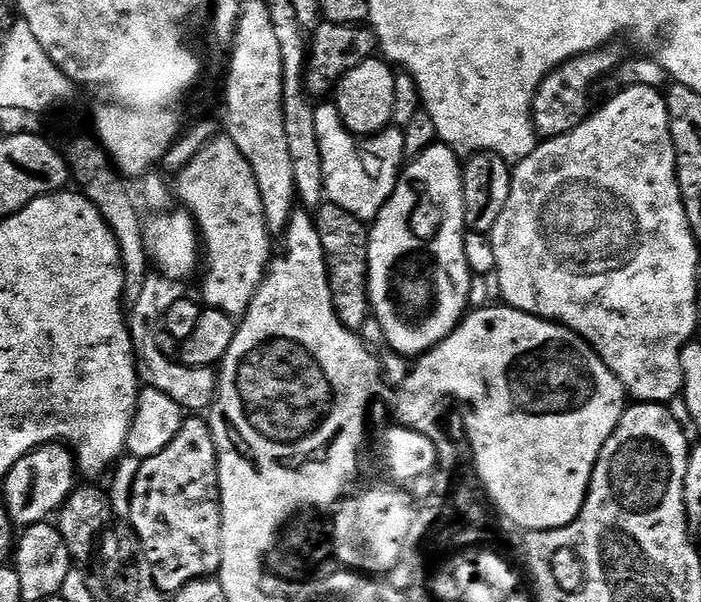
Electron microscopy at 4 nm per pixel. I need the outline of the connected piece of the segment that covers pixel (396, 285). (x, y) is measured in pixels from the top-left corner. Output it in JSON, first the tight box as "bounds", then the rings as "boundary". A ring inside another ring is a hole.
{"bounds":[368,142,474,358],"boundary":[[[439,142],[431,144],[429,148],[422,150],[422,154],[411,157],[405,163],[400,174],[400,179],[396,182],[394,194],[386,202],[386,206],[382,206],[382,210],[371,225],[368,234],[368,303],[371,315],[378,322],[380,332],[384,335],[385,345],[391,351],[397,352],[399,356],[419,358],[430,349],[438,347],[460,325],[461,320],[464,319],[466,313],[469,311],[474,277],[470,266],[466,266],[466,250],[462,250],[462,242],[464,241],[466,231],[464,227],[463,177],[464,169],[461,157],[457,156],[446,144]]]}

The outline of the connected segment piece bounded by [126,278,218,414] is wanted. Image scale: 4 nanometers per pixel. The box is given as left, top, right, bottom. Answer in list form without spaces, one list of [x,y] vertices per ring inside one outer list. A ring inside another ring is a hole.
[[[150,278],[144,284],[142,295],[131,301],[130,311],[126,316],[128,333],[132,339],[134,371],[143,387],[159,390],[161,394],[166,394],[166,398],[174,398],[174,402],[178,402],[178,406],[189,413],[199,413],[196,412],[199,408],[207,409],[211,405],[214,389],[218,384],[217,373],[212,368],[188,368],[158,350],[154,344],[154,325],[152,326],[152,299],[155,296],[155,279]]]

